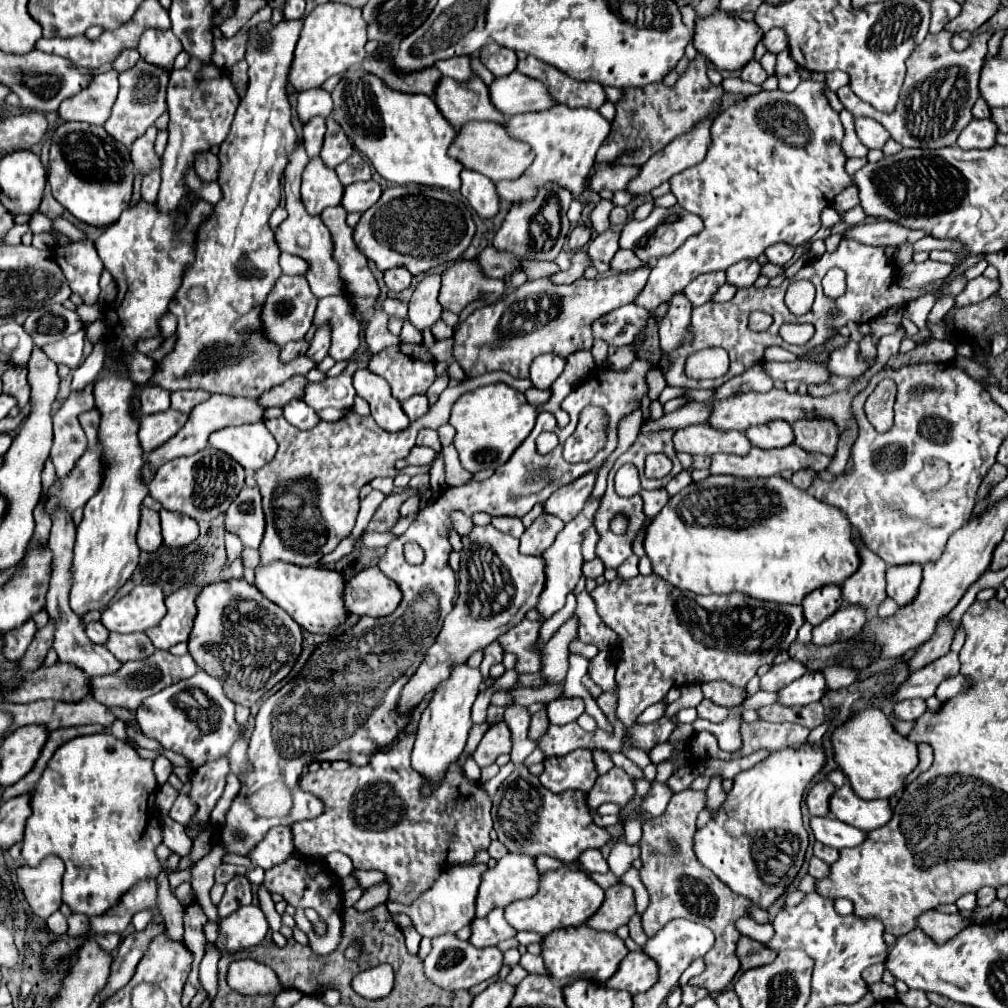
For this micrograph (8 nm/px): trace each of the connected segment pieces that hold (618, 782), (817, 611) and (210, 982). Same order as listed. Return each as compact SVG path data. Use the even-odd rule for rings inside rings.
M615 766L595 781L593 789L585 797L585 803L591 811L595 811L601 803L607 803L607 801L613 801L625 807L625 803L633 795L635 795L635 789L631 789L631 778L623 769Z
M825 585L803 599L805 619L815 627L823 623L827 617L831 617L831 613L835 613L835 609L839 609L841 605L841 585Z
M205 943L205 955L199 967L199 979L201 985L205 987L205 991L209 993L209 997L213 997L217 993L217 961L219 961L219 953L215 949L213 943Z

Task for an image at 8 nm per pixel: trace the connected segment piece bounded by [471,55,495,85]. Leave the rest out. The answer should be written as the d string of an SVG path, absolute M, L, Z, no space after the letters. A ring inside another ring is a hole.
M471 56L471 67L477 73L477 75L485 82L485 84L489 85L495 78L495 76L482 65L478 57Z

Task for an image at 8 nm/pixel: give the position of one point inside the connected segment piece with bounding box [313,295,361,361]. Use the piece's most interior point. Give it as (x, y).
(345, 329)

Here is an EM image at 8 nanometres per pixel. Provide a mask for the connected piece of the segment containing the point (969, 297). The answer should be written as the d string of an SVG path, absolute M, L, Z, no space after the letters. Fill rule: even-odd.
M983 275L967 281L965 289L955 297L955 305L963 307L963 305L971 305L971 303L979 303L983 299L987 299L989 295L993 295L999 289L999 279L987 279Z

